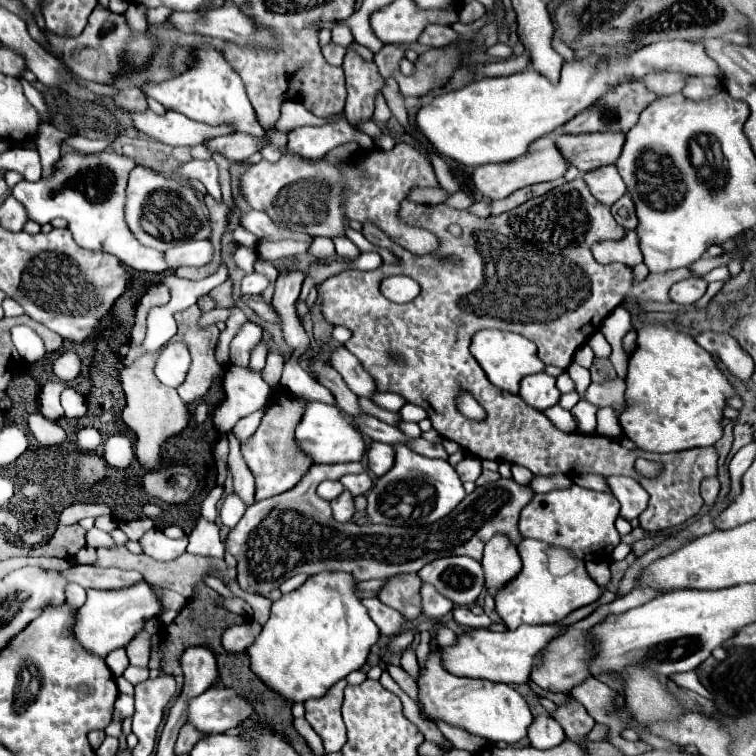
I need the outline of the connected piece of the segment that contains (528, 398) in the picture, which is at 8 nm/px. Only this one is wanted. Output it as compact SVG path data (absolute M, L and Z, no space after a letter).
M535 373L521 379L519 395L533 409L545 411L547 407L559 403L561 393L555 387L555 377L545 375L545 373Z

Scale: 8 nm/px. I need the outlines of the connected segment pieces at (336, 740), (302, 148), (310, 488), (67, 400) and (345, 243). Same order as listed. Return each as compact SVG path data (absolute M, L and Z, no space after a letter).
M341 679L323 697L305 701L305 719L323 739L323 747L327 753L341 751L341 747L347 743L347 731L341 719L341 703L345 687L347 679Z
M345 119L335 123L325 123L321 127L295 127L287 133L289 151L299 153L305 159L319 159L331 149L343 143L357 143L361 149L371 149L373 139L361 131L355 131Z
M361 463L313 465L295 489L247 507L241 521L227 535L229 551L237 559L237 581L241 589L263 595L279 589L285 579L297 573L317 575L321 571L347 571L357 581L391 579L401 573L417 573L423 565L439 557L467 555L481 561L485 543L497 533L509 537L513 545L523 541L517 529L519 513L535 493L529 487L517 485L513 479L499 479L475 487L447 517L427 527L339 523L333 519L331 507L317 497L315 489L325 479L341 479L355 471L363 473L365 467Z
M67 387L61 393L61 405L65 409L65 417L75 419L75 417L83 417L87 412L87 400L83 395L79 395L75 389Z
M337 237L337 239L333 239L333 243L335 243L335 249L337 249L337 255L345 261L353 261L361 253L347 237Z

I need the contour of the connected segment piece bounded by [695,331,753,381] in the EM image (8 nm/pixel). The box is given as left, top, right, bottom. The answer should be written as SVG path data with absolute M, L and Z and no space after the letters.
M705 331L705 333L695 335L695 341L699 341L699 345L703 349L707 349L711 355L719 357L719 361L739 381L751 379L751 375L753 375L753 359L745 349L741 349L741 345L729 333Z

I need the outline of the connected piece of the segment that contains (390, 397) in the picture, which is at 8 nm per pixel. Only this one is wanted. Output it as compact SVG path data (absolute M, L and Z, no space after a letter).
M375 393L375 403L389 411L399 411L405 405L405 399L399 393Z

